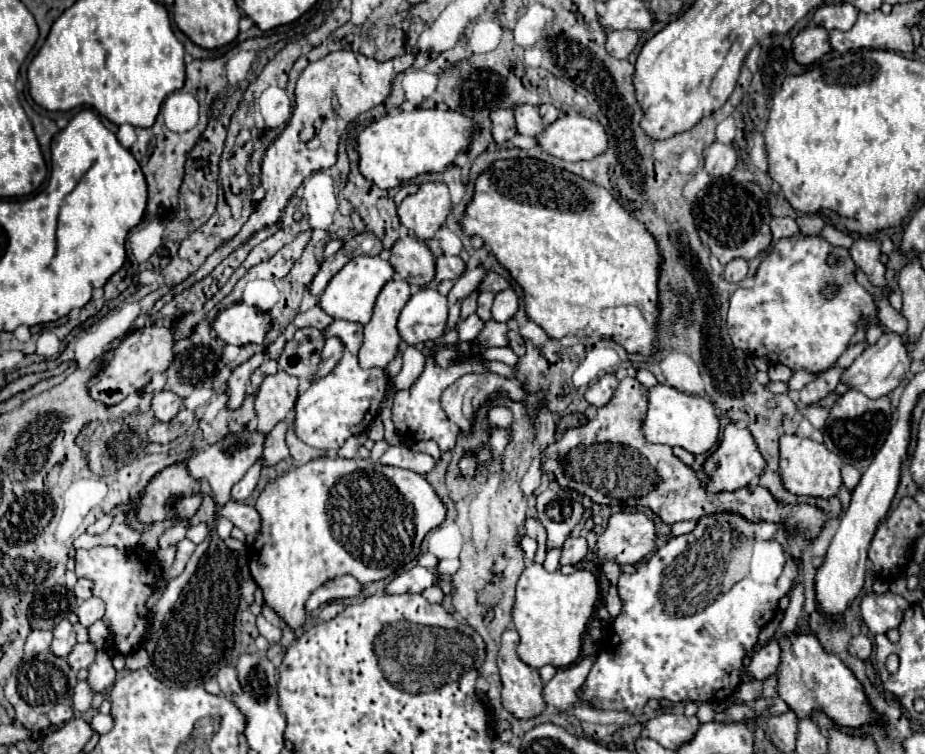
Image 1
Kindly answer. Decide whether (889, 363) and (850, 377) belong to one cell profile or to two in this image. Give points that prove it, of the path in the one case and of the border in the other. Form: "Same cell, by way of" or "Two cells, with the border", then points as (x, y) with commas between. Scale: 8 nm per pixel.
Same cell, by way of (853, 371)

